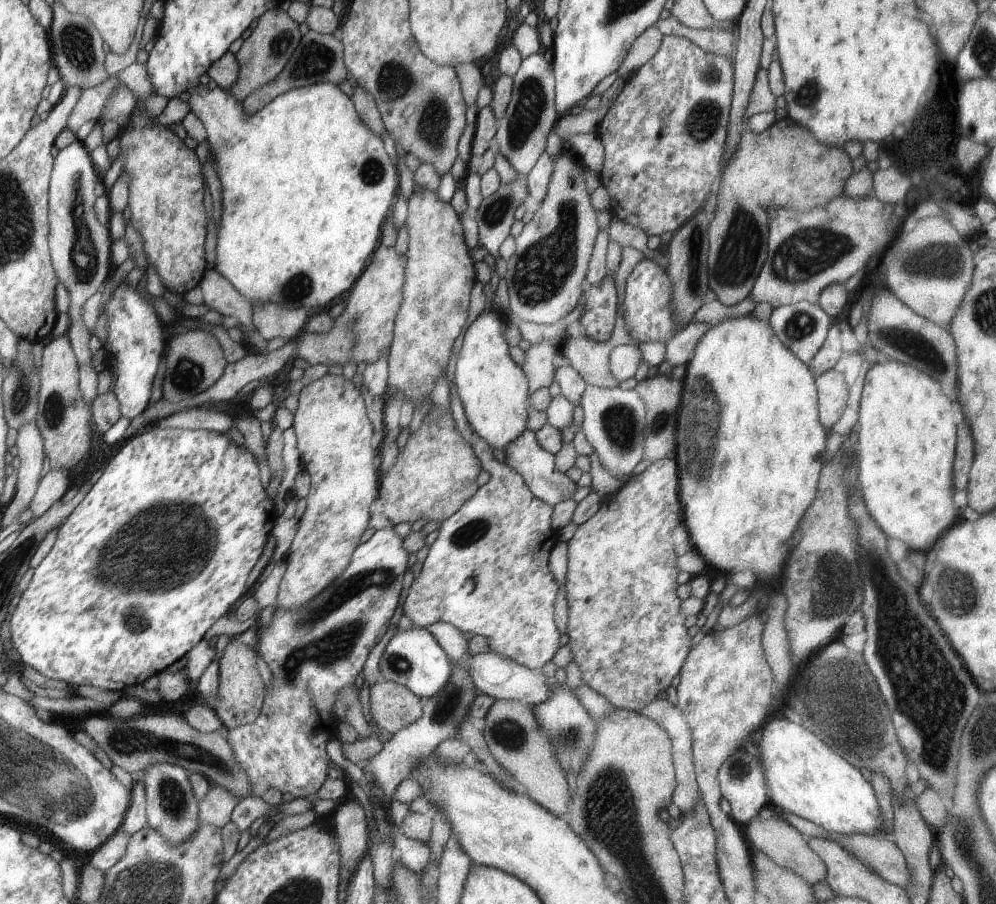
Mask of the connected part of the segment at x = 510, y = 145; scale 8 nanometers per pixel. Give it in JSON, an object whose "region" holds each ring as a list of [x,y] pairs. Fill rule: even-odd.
{"region":[[[542,51],[531,54],[523,63],[523,70],[516,74],[513,90],[504,116],[498,121],[498,130],[494,144],[500,154],[510,161],[514,170],[525,177],[538,158],[546,150],[546,138],[555,129],[558,120],[557,106],[554,106],[553,62],[544,60]]]}

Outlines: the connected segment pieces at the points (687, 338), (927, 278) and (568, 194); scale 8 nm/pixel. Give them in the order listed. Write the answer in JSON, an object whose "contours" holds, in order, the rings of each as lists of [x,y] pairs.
{"contours":[[[[692,322],[665,345],[666,362],[673,367],[687,364],[697,352],[698,342],[705,337],[710,330],[708,322]]],[[[937,215],[918,220],[914,230],[910,232],[899,233],[898,238],[894,238],[894,246],[886,249],[886,254],[881,256],[878,263],[886,265],[886,272],[882,276],[884,285],[892,290],[906,306],[932,322],[942,322],[943,325],[948,325],[962,304],[964,294],[972,282],[973,257],[969,238],[963,237],[949,220]]],[[[564,148],[553,160],[546,198],[522,232],[515,236],[516,251],[507,260],[505,279],[509,306],[506,313],[517,322],[545,325],[574,316],[574,308],[582,296],[582,282],[588,274],[598,224],[584,186],[582,170],[566,154],[570,154],[570,149]]]]}

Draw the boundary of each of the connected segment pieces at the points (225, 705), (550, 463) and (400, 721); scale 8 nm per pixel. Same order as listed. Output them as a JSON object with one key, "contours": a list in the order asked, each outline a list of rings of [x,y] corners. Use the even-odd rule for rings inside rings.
{"contours":[[[[237,636],[231,638],[219,658],[219,686],[213,709],[224,723],[225,730],[237,729],[257,720],[264,708],[267,688],[256,666],[254,647],[246,646]]],[[[526,429],[524,434],[516,438],[514,442],[510,442],[510,445],[506,446],[503,450],[505,451],[504,463],[514,467],[514,470],[517,470],[522,475],[522,478],[529,485],[529,489],[539,499],[550,503],[550,506],[556,506],[559,502],[572,499],[577,484],[566,473],[562,473],[556,469],[554,466],[554,455],[546,452],[540,446],[535,432]]],[[[381,679],[370,687],[371,712],[375,723],[394,734],[420,720],[424,699],[408,687]]]]}

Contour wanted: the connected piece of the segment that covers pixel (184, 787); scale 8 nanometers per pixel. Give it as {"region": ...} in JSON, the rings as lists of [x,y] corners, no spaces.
{"region":[[[168,763],[154,764],[144,770],[146,786],[146,818],[148,826],[164,834],[170,842],[188,842],[202,823],[200,819],[200,802],[196,800],[189,779],[189,773],[182,767]]]}

